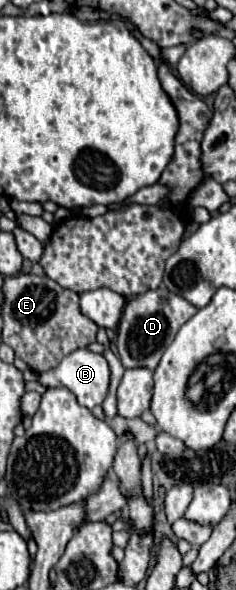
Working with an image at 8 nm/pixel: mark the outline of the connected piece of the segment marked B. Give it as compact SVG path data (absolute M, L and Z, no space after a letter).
M79 348L67 354L55 370L39 374L41 386L65 386L85 408L103 404L109 388L109 366L103 354Z

